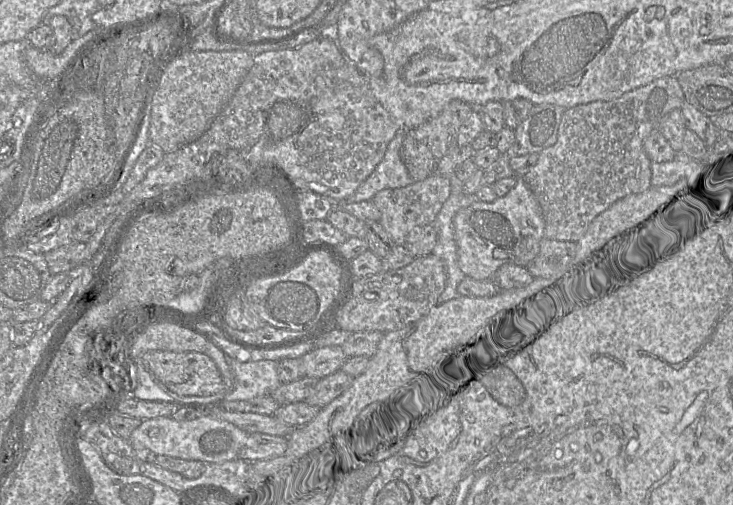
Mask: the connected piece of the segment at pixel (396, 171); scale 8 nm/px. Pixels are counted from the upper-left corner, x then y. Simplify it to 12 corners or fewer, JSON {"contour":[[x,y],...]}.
{"contour":[[405,130],[381,162],[343,203],[414,183],[400,156]]}

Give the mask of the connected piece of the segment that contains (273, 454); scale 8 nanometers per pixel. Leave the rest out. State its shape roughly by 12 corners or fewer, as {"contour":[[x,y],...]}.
{"contour":[[248,433],[238,453],[244,461],[280,457],[287,439]]}

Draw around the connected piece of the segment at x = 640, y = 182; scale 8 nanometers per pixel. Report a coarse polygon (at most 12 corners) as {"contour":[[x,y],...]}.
{"contour":[[677,77],[567,109],[523,177],[545,238],[581,242],[651,189]]}

